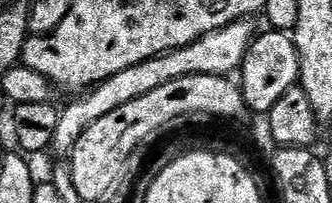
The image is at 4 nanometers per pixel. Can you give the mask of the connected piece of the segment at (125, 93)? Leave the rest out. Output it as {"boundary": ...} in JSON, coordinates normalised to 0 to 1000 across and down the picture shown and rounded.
{"boundary":[[[717,94],[711,113],[693,113],[605,182],[581,222],[512,251],[506,271],[476,271],[470,291],[425,300],[425,320],[364,340],[364,360],[328,379],[292,429],[271,433],[247,478],[223,483],[232,493],[181,542],[163,739],[211,754],[232,714],[244,655],[256,655],[256,635],[268,635],[280,596],[304,596],[316,557],[340,557],[340,537],[364,537],[364,517],[389,517],[389,498],[413,498],[413,478],[437,478],[437,458],[461,458],[461,438],[485,438],[485,419],[509,399],[560,369],[705,374],[729,335],[738,261],[768,197],[774,138],[762,118],[756,94]]]}

